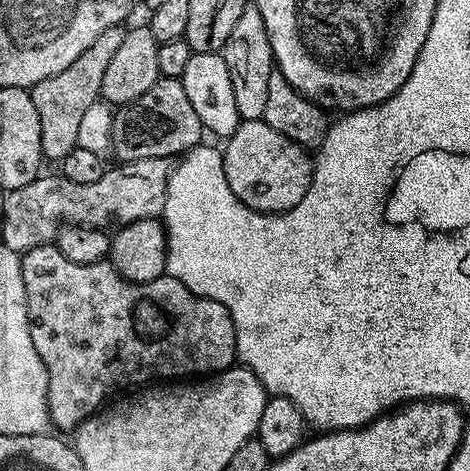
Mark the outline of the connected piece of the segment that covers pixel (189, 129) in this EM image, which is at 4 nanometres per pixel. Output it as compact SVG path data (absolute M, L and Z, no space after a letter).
M158 78L137 100L130 102L128 106L118 107L111 119L111 149L112 155L116 154L119 162L132 162L133 160L145 160L146 158L171 158L182 156L194 146L204 141L205 131L201 120L197 120L197 112L193 112L193 104L189 104L189 96L185 96L185 88L182 81L177 78Z

